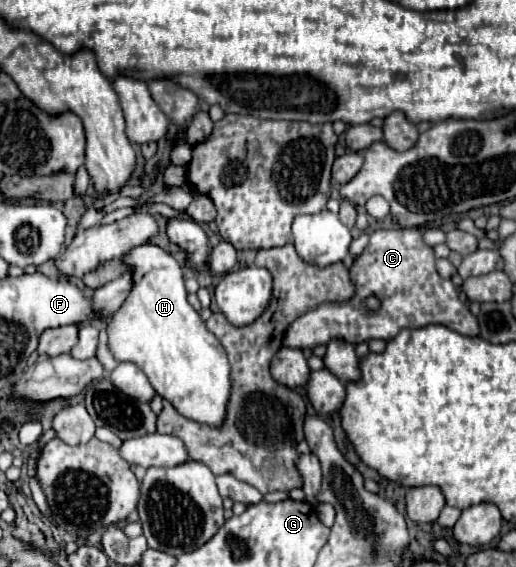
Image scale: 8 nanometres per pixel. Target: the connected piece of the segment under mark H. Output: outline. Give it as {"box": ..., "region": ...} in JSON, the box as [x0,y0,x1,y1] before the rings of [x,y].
{"box":[107,245,231,427],"region":[[[141,245],[125,255],[125,263],[131,265],[135,287],[131,297],[119,307],[115,317],[107,323],[109,347],[117,361],[131,361],[139,365],[149,377],[153,389],[167,399],[183,417],[209,427],[221,427],[225,421],[229,397],[231,397],[231,365],[221,341],[205,327],[199,313],[187,303],[187,291],[183,287],[183,275],[179,263],[157,245]]]}

